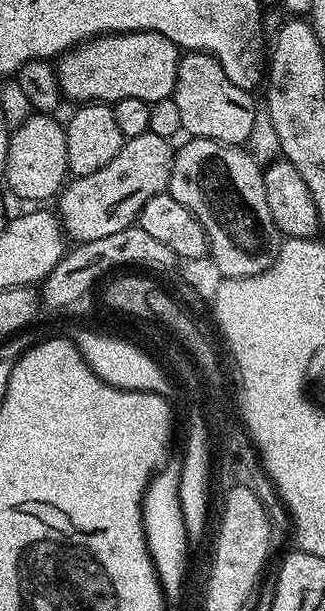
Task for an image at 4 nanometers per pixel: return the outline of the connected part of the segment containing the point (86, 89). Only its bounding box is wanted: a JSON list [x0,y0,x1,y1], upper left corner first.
[58,33,180,103]

